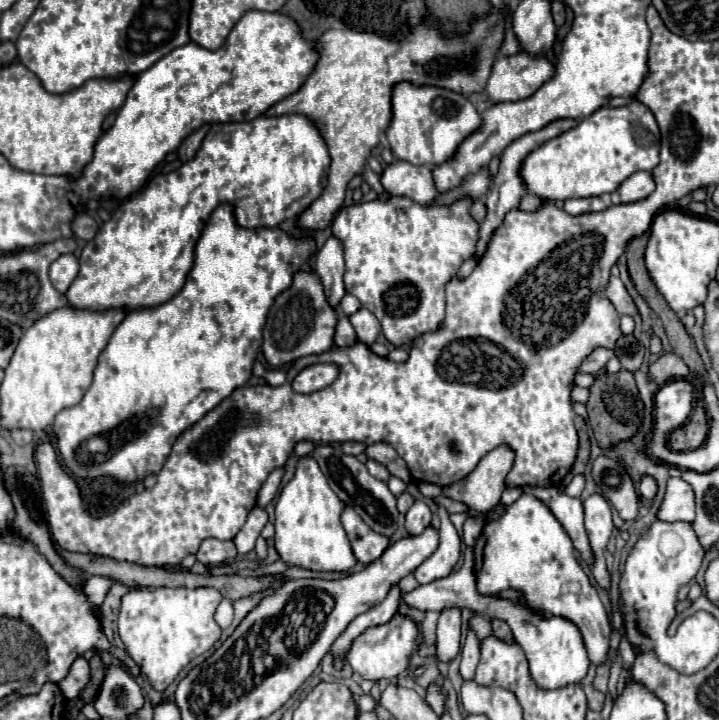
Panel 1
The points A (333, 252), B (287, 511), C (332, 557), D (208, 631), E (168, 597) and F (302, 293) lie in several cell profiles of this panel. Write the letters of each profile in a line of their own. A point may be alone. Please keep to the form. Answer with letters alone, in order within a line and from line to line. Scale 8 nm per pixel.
A
B C
D E
F

